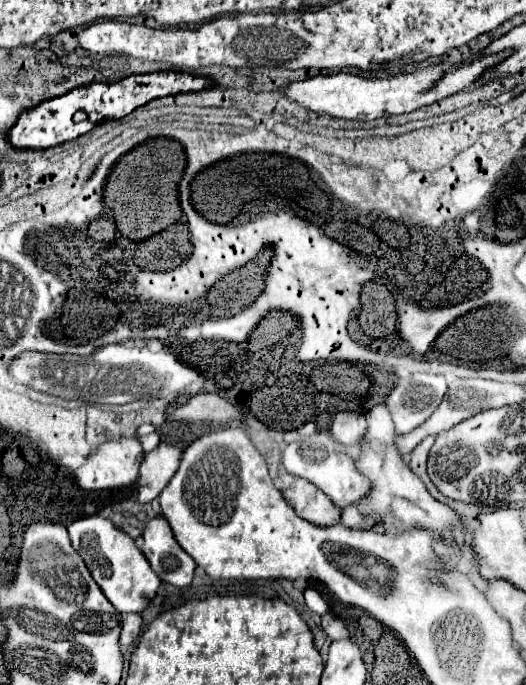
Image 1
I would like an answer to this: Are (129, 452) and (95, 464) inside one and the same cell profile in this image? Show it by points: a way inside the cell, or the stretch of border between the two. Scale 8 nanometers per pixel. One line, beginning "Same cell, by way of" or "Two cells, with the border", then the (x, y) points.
Same cell, by way of (128, 451)

